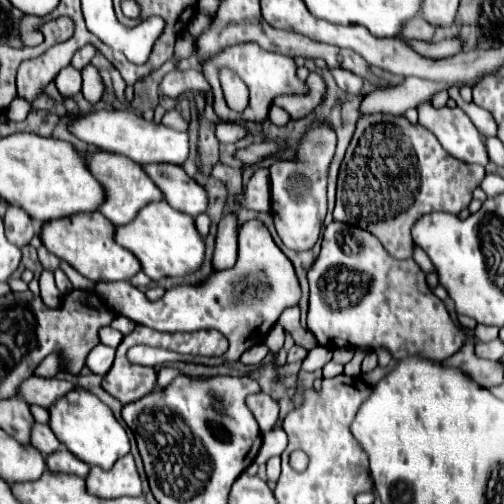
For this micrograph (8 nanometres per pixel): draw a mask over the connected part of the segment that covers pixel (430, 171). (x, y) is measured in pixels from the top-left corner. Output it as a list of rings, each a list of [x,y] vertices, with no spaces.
[[[370,114],[360,116],[354,138],[348,146],[344,162],[340,166],[338,176],[338,192],[336,192],[336,206],[334,206],[334,220],[364,228],[372,232],[386,248],[386,252],[396,260],[408,260],[414,254],[414,242],[410,240],[410,228],[414,222],[428,214],[428,212],[450,212],[458,214],[466,208],[472,200],[472,190],[484,178],[484,168],[476,164],[464,164],[450,156],[436,136],[428,132],[420,124],[410,124],[400,116],[390,114]]]

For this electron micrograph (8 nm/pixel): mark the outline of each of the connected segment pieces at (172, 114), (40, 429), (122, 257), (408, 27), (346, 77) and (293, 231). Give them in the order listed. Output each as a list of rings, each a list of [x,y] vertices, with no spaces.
[[[175,110],[167,111],[161,123],[178,131],[187,131],[189,126],[189,120],[184,119],[184,117]]]
[[[34,424],[32,430],[32,446],[38,448],[42,454],[52,454],[56,450],[60,450],[60,440],[54,436],[52,428],[46,424]]]
[[[86,212],[80,216],[68,216],[64,220],[50,220],[48,224],[42,226],[40,232],[44,246],[52,254],[66,260],[70,266],[74,266],[84,278],[92,280],[94,284],[130,280],[142,270],[138,258],[130,250],[120,246],[114,240],[114,236],[116,236],[116,226],[100,212]]]
[[[416,16],[412,20],[408,20],[402,28],[402,36],[404,38],[414,38],[414,40],[432,40],[434,38],[436,28],[430,26],[422,16]]]
[[[334,68],[334,70],[330,70],[330,74],[334,76],[338,88],[342,88],[342,90],[346,90],[350,94],[356,94],[362,88],[362,78],[348,72],[348,70],[344,70],[344,68]]]
[[[314,124],[314,130],[302,142],[300,158],[294,162],[276,160],[270,166],[270,192],[274,224],[280,240],[290,250],[310,250],[318,236],[326,216],[326,170],[336,148],[336,134],[326,124]]]

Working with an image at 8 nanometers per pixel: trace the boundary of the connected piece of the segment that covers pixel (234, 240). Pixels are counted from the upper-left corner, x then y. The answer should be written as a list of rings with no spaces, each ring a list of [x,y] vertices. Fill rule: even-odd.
[[[226,214],[218,224],[216,250],[214,250],[214,268],[226,270],[236,264],[238,258],[238,214]]]

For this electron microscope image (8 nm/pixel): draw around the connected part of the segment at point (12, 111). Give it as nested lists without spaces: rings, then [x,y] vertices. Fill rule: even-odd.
[[[16,98],[16,100],[14,100],[10,106],[8,106],[6,116],[8,116],[8,120],[12,120],[12,122],[22,122],[22,120],[26,118],[28,110],[30,110],[30,104],[28,104],[26,100]]]

